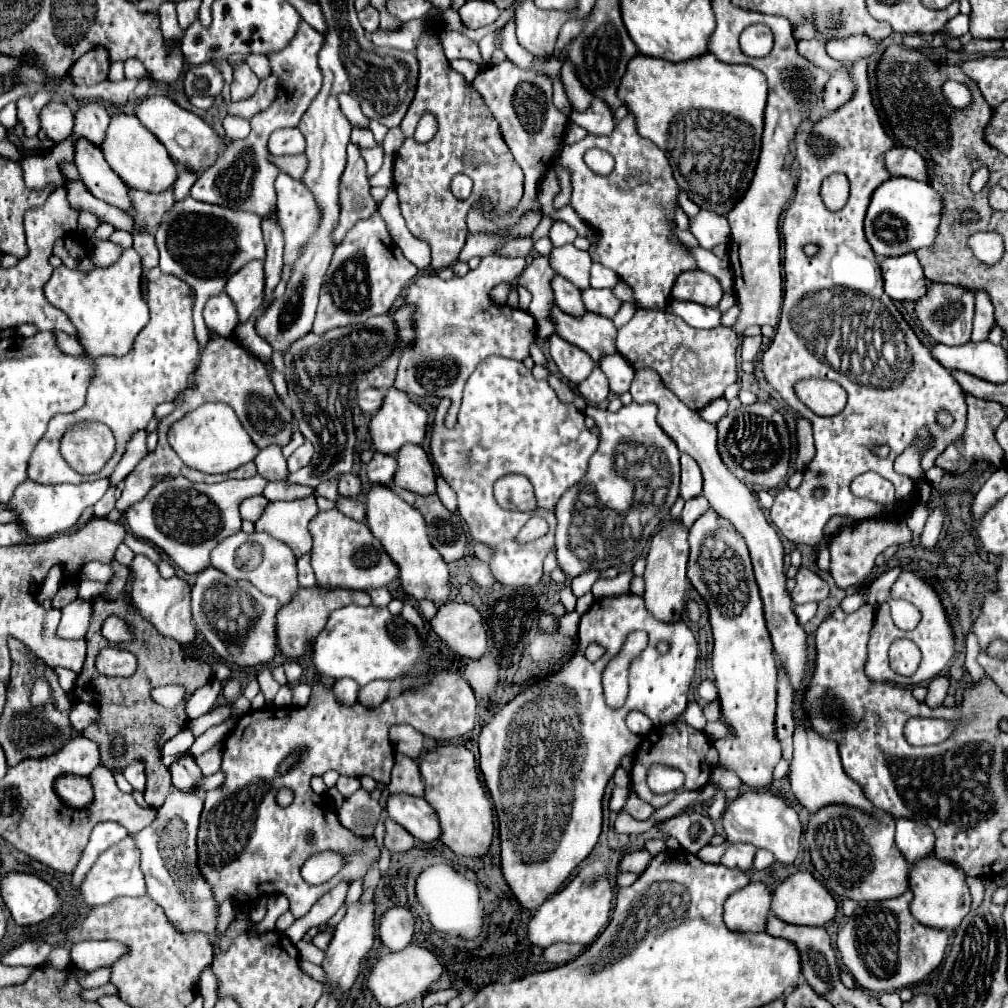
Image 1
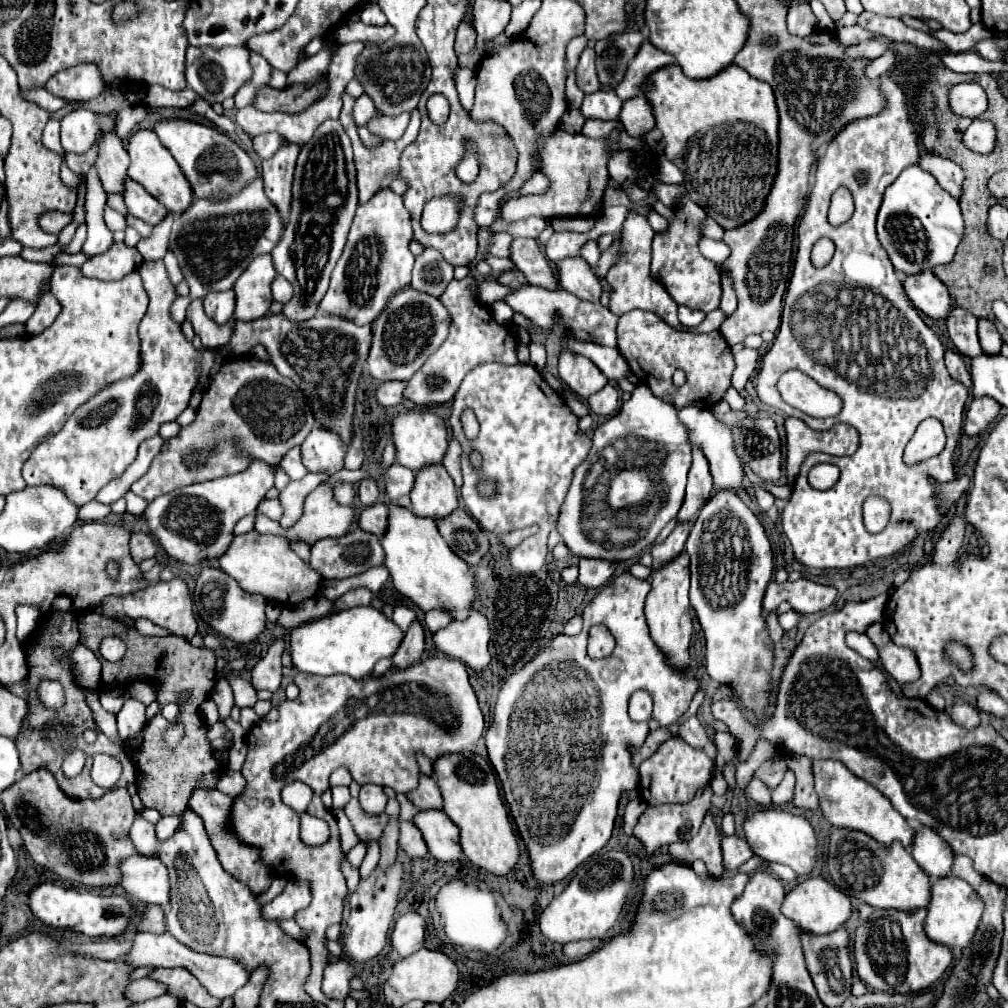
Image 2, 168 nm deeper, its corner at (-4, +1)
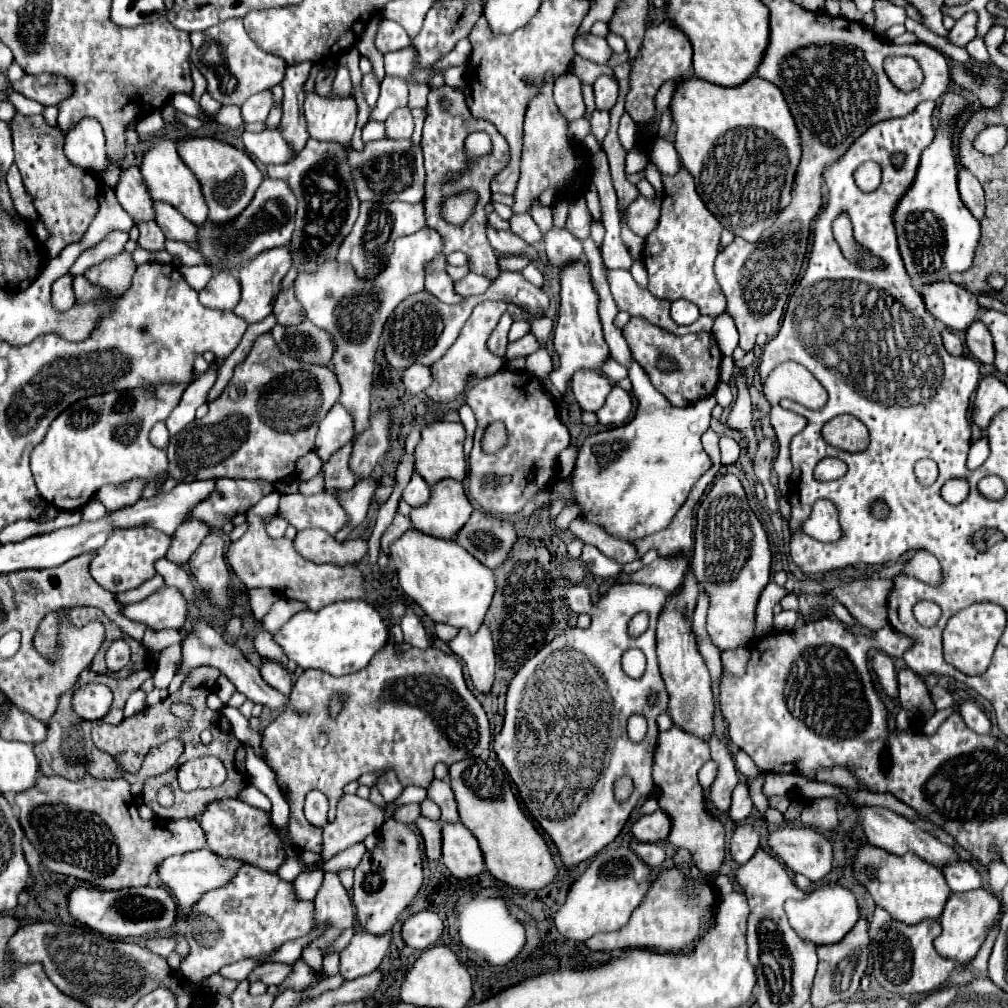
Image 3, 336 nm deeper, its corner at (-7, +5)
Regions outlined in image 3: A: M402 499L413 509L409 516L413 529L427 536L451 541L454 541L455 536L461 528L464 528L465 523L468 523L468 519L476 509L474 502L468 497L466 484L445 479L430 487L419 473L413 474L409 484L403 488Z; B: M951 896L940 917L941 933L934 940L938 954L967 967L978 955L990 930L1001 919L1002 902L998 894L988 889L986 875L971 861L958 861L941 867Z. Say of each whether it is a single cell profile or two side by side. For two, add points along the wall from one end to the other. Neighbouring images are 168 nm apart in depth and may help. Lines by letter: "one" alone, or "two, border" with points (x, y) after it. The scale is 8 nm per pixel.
A: two, border (431, 487), (427, 502), (413, 509)
B: two, border (987, 888), (969, 891), (951, 893)

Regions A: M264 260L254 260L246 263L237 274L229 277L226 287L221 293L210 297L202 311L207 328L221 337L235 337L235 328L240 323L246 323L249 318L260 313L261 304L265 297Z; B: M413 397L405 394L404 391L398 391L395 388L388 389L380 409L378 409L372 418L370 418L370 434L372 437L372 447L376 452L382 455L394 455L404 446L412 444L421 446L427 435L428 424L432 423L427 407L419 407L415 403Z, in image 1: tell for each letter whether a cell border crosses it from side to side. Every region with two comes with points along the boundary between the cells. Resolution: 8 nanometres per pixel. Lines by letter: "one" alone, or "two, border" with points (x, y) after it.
A: two, border (224, 289), (233, 303), (240, 322)
B: one

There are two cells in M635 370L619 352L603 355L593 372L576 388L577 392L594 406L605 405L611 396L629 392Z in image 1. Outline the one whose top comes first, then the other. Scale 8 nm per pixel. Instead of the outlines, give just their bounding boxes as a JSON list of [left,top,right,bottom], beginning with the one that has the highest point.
[[596,352,635,396],[576,366,612,406]]

